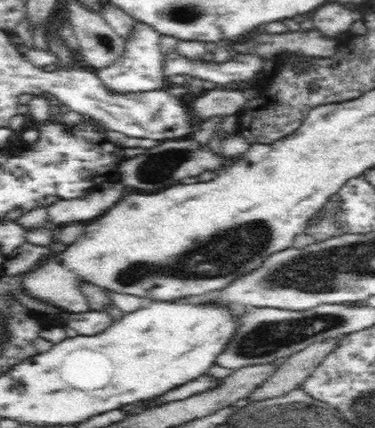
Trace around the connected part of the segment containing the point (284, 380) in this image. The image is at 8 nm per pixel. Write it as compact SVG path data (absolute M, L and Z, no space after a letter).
M329 339L323 343L313 343L289 356L287 361L276 367L265 383L252 391L250 401L262 400L286 394L288 391L301 387L303 381L315 371L322 359L336 345L337 339Z

